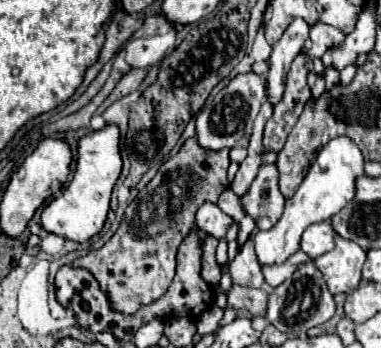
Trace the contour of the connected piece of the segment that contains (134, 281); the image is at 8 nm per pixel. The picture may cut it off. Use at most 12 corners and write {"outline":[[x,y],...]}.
{"outline":[[197,138],[161,164],[117,232],[73,262],[111,306],[163,296],[203,202],[227,190],[229,150]]}

